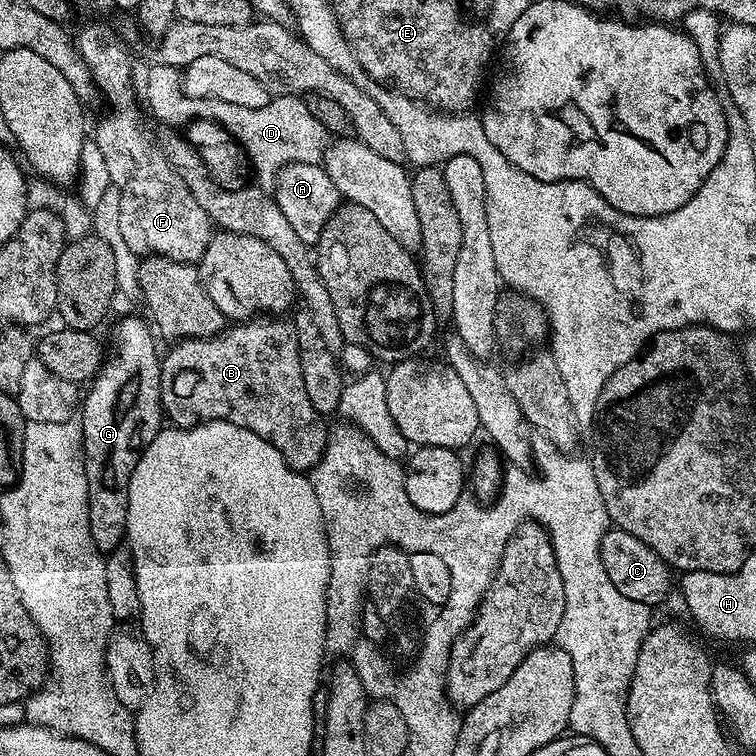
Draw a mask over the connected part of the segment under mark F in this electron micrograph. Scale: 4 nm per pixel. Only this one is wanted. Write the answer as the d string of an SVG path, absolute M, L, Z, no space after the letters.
M110 27L106 32L100 32L100 36L78 36L78 47L80 57L86 62L86 66L92 75L92 83L97 89L113 104L116 109L109 116L104 116L100 120L100 125L96 128L94 143L101 151L102 158L105 159L106 167L110 178L121 192L121 206L119 207L119 225L122 228L122 235L126 238L126 243L130 249L136 252L137 256L143 258L149 254L165 256L178 262L196 264L206 254L206 246L210 242L214 225L212 220L194 202L194 194L186 190L186 182L178 178L178 174L170 166L170 162L164 157L164 149L159 143L156 144L148 137L148 132L144 129L144 124L140 121L140 112L132 103L138 100L138 92L132 89L132 76L128 71L132 68L132 60L128 57L128 52L116 41L117 33Z

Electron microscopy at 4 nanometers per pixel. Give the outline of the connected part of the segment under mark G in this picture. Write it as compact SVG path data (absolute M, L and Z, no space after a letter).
M128 316L117 322L116 333L112 336L116 353L113 356L111 353L100 371L92 377L87 385L88 393L83 393L82 407L78 412L84 439L90 538L94 538L94 546L98 546L98 550L105 554L125 543L130 474L134 474L134 466L138 466L138 458L145 446L162 427L162 356L159 351L156 353L156 344L152 341L153 329L145 324L136 316Z

